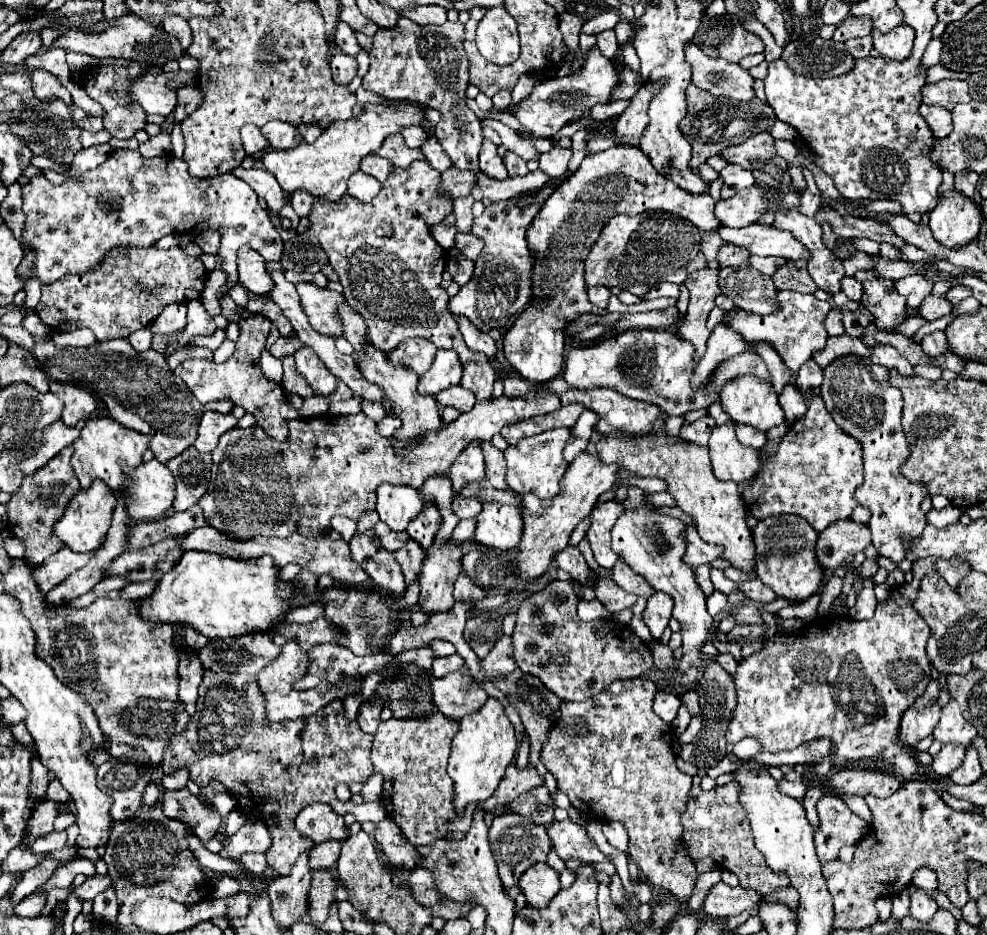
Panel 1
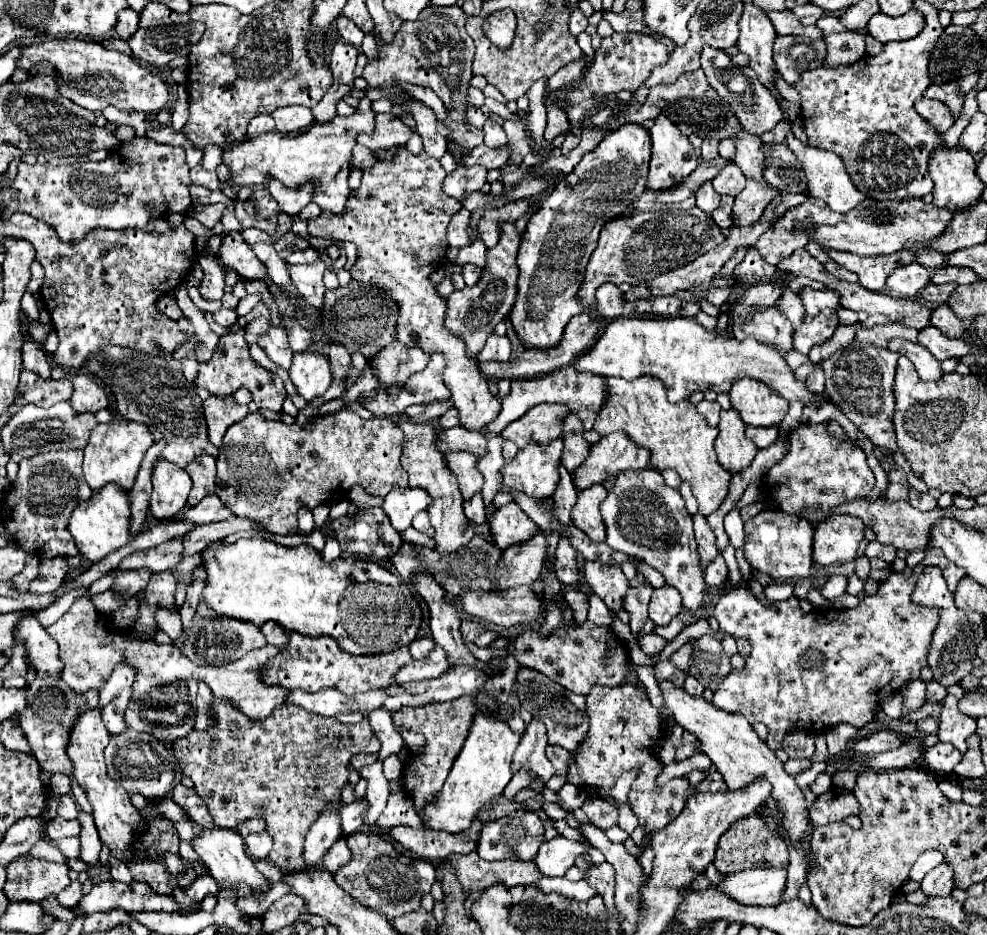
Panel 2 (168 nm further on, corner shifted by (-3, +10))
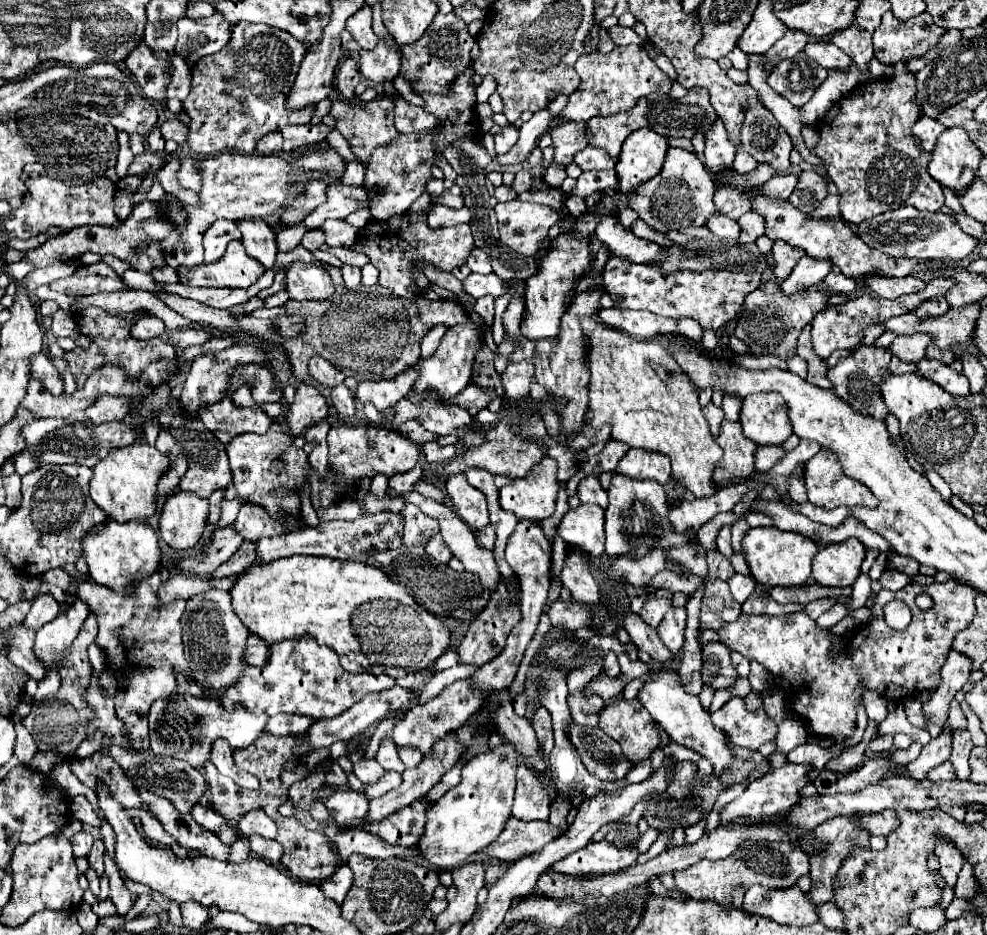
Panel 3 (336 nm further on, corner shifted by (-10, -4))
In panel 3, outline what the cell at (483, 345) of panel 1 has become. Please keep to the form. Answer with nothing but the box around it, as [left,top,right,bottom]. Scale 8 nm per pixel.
[502,362,534,398]

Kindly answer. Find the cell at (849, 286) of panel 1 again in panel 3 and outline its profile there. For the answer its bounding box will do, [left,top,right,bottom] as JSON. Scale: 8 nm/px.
[824,268,858,294]

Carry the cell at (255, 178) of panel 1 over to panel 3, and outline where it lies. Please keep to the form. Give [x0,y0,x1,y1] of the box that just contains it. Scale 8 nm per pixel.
[304,180,368,228]

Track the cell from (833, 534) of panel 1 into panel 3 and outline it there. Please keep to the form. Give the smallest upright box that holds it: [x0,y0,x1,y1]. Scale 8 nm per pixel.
[812,538,866,586]

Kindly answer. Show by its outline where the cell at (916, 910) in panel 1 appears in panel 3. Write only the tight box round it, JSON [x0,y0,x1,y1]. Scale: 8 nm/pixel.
[936,842,964,888]

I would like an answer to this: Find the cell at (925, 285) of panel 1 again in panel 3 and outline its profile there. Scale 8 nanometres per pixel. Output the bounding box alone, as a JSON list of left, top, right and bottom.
[864,276,926,300]

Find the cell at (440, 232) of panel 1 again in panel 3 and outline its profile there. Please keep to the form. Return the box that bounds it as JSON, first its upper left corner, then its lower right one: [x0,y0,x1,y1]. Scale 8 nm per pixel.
[466,246,492,274]

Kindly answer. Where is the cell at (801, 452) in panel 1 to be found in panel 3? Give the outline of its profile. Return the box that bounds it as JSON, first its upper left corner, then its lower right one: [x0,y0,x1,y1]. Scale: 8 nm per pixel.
[804,448,876,508]

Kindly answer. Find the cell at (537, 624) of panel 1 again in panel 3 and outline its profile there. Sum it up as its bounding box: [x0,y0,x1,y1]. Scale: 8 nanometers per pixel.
[568,688,606,726]

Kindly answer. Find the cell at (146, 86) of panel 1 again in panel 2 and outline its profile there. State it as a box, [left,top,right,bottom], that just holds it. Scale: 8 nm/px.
[17,38,169,114]

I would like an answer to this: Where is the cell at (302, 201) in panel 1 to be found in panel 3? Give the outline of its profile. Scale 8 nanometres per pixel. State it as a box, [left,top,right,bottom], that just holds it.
[300,228,324,252]

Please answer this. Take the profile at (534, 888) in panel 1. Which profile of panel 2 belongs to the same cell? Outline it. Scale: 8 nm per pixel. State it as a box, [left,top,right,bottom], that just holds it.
[535,836,591,876]

